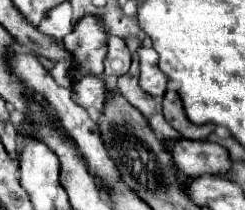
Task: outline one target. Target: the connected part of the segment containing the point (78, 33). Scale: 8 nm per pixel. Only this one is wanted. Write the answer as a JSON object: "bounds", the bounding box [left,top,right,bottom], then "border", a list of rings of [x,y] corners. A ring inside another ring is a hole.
{"bounds":[63,17,107,79],"border":[[[83,17],[63,39],[63,43],[73,57],[75,79],[103,73],[103,61],[107,55],[107,31],[97,17]]]}

